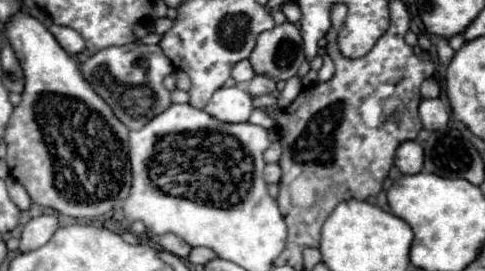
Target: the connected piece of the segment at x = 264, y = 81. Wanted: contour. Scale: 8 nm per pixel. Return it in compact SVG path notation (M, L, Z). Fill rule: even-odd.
M254 76L254 80L248 82L246 90L252 92L252 96L270 94L270 92L276 92L276 82L272 78L268 78L268 76Z

